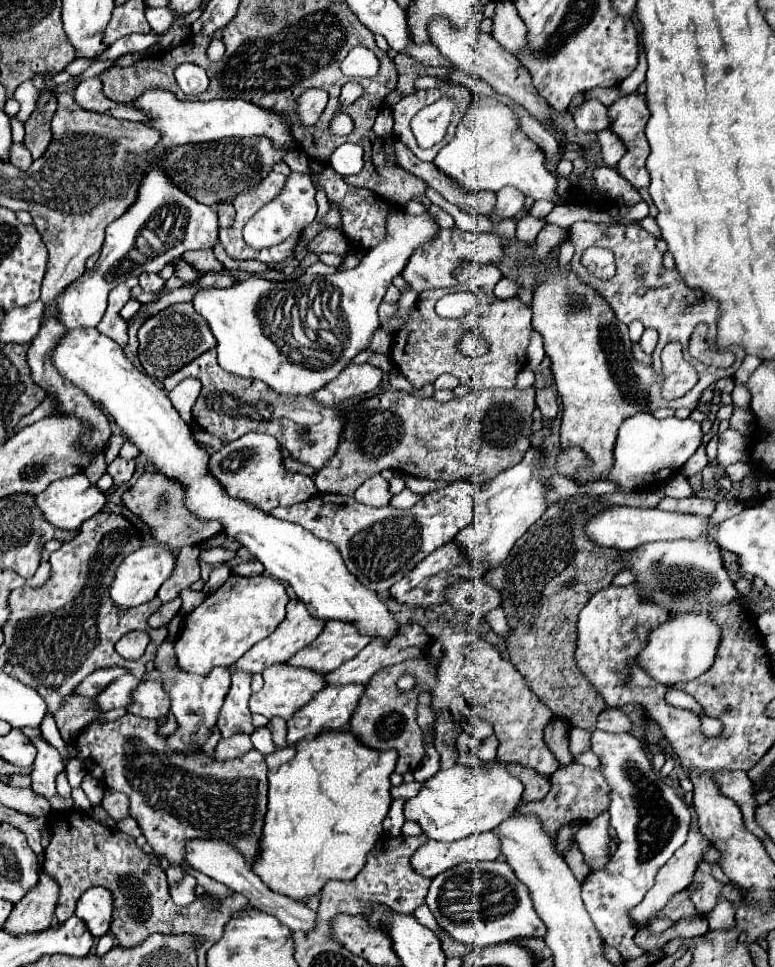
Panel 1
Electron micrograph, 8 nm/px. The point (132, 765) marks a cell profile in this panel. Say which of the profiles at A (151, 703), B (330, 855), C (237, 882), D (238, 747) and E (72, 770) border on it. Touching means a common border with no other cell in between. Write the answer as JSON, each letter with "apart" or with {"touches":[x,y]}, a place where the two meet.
{"A":{"touches":[141,716]},"B":{"touches":[264,819]},"C":{"touches":[216,840]},"D":{"touches":[232,757]},"E":{"touches":[81,763]}}

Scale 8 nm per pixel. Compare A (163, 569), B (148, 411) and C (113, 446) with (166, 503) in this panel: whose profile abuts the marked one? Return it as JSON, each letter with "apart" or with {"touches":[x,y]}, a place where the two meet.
{"A":{"touches":[166,546]},"B":{"touches":[182,500]},"C":"apart"}

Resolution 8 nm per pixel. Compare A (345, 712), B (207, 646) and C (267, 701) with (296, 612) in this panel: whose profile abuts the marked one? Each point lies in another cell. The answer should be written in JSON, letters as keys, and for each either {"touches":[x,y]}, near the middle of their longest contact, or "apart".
{"A":"apart","B":{"touches":[267,636]},"C":{"touches":[274,664]}}

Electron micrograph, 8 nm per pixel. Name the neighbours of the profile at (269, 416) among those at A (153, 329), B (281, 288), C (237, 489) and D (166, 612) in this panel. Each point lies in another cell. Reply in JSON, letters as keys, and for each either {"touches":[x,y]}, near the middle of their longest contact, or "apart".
{"A":{"touches":[188,363]},"B":{"touches":[256,379]},"C":{"touches":[256,432]},"D":"apart"}

